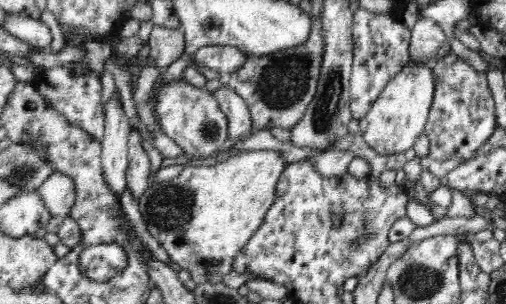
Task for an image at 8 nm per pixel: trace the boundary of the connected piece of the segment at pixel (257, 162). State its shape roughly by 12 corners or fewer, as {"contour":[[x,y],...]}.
{"contour":[[283,155],[184,166],[139,197],[147,230],[195,285],[261,228]]}

